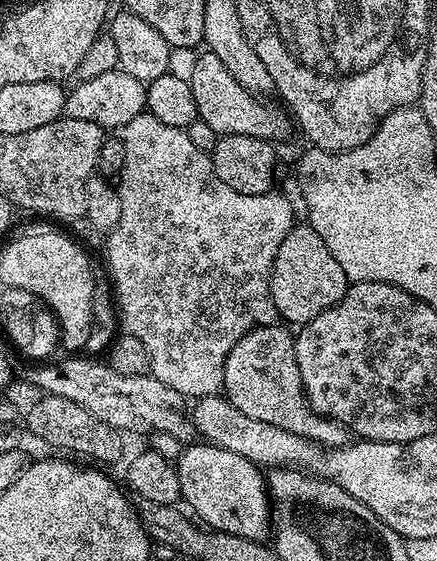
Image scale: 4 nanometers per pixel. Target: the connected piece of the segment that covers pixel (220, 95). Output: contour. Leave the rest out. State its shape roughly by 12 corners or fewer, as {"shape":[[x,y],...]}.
{"shape":[[212,51],[190,74],[217,136],[286,138],[285,108],[247,91]]}

